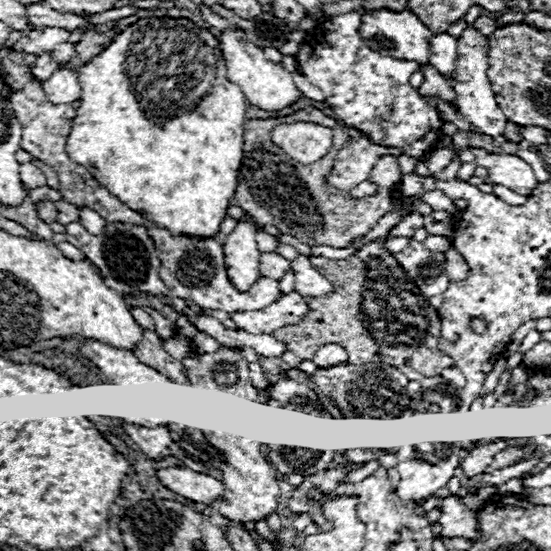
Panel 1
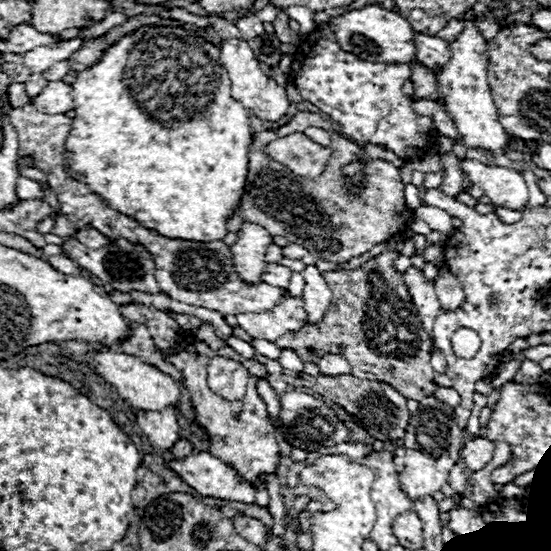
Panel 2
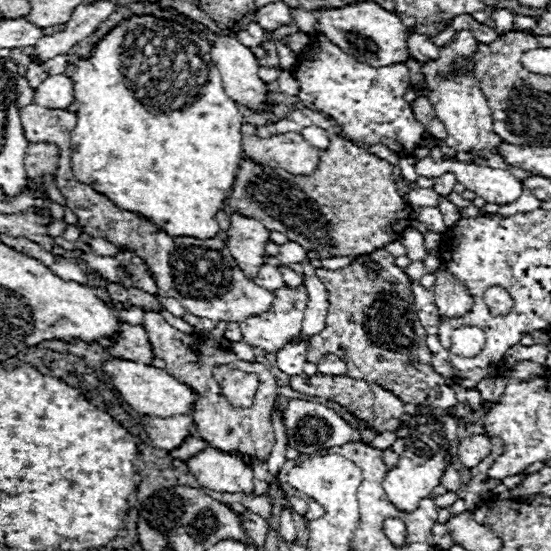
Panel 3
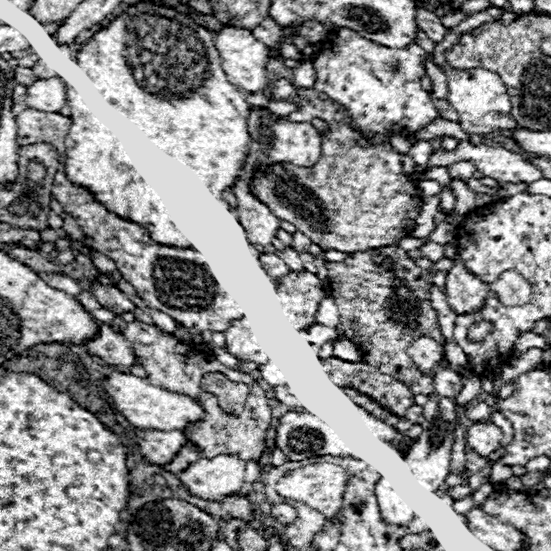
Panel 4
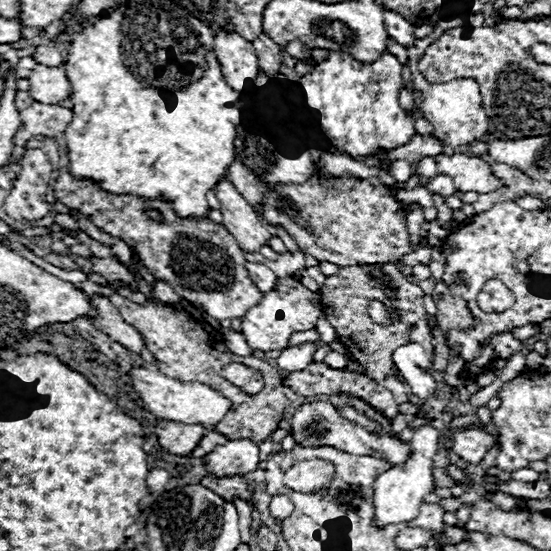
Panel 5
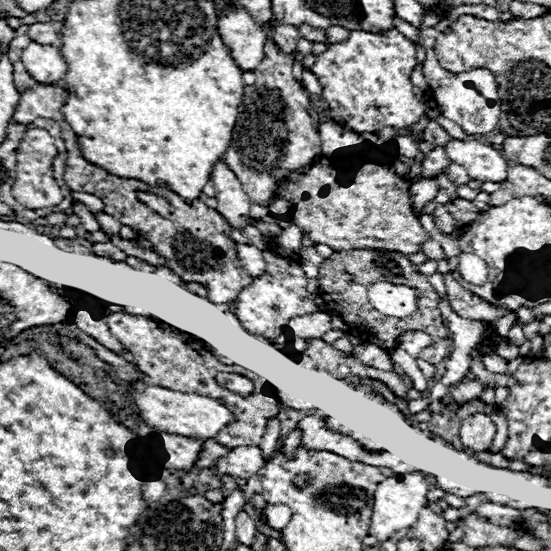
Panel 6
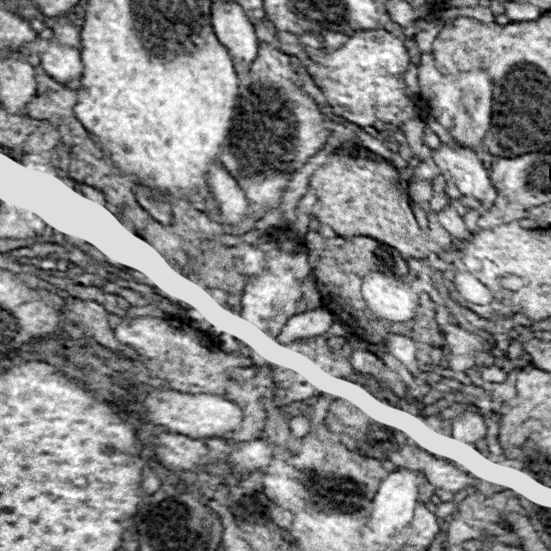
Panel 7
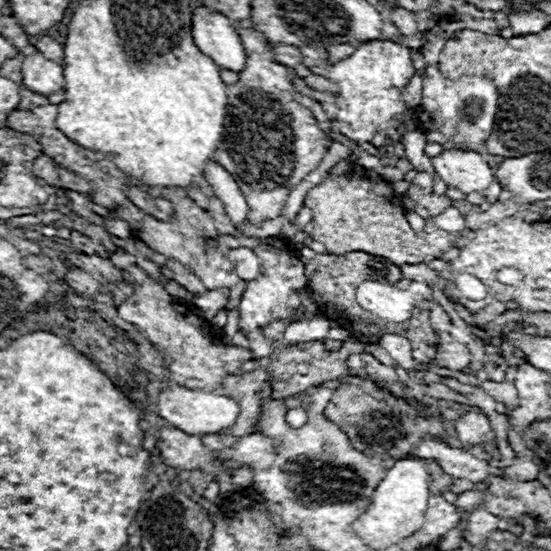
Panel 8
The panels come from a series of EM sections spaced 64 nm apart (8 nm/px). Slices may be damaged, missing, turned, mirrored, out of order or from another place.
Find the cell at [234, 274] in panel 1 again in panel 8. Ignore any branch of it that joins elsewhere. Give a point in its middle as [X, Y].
[226, 190]

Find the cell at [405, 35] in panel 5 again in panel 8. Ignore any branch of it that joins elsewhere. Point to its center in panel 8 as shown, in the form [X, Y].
[405, 20]

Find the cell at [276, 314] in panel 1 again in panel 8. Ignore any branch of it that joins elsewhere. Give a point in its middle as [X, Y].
[264, 300]

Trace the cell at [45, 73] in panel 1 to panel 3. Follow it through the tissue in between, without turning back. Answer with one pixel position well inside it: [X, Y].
[35, 75]

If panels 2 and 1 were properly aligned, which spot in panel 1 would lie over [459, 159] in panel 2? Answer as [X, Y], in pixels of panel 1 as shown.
[461, 145]

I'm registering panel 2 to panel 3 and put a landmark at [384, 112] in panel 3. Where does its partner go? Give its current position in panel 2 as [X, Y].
[384, 109]

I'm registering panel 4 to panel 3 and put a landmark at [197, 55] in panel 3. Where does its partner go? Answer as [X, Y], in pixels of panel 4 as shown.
[201, 52]

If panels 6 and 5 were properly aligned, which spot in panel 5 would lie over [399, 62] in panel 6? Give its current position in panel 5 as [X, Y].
[385, 78]

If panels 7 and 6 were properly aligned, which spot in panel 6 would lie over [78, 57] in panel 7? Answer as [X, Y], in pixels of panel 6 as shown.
[57, 54]

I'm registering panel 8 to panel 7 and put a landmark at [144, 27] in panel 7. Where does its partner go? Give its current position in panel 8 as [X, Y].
[126, 42]

